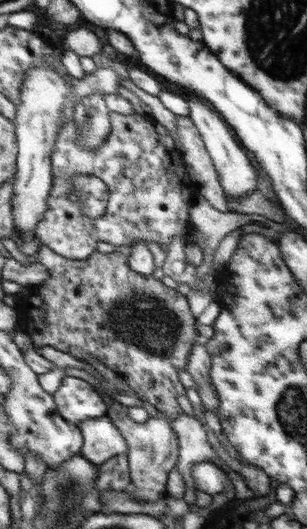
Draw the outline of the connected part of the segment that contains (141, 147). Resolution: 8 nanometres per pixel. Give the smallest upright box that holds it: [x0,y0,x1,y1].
[35,111,196,260]

